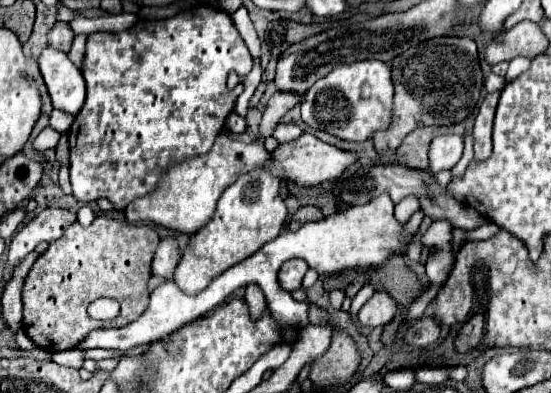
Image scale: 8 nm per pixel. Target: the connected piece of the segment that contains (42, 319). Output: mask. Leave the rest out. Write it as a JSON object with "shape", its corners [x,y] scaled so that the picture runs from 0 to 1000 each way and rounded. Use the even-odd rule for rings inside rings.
{"shape":[[[172,550],[172,560],[154,580],[143,565],[129,570],[118,595],[93,616],[85,641],[78,641],[60,682],[53,687],[42,728],[42,840],[49,855],[64,870],[64,880],[85,891],[85,896],[107,896],[107,891],[132,891],[143,870],[151,870],[162,845],[176,835],[216,835],[230,830],[249,804],[256,804],[270,774],[270,743],[267,743],[267,712],[270,712],[270,682],[278,646],[285,636],[289,601],[274,575],[245,575],[230,565],[216,565],[209,555],[194,550]],[[176,758],[205,758],[220,774],[220,794],[205,814],[169,814],[158,799],[158,779]]]}

